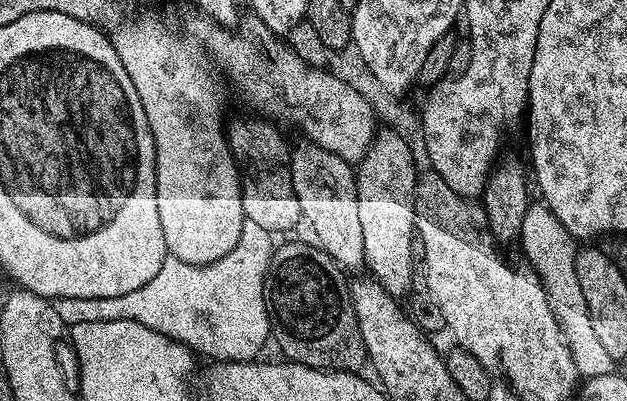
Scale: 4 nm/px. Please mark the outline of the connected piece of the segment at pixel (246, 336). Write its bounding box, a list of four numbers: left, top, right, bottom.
[51,221,273,363]

